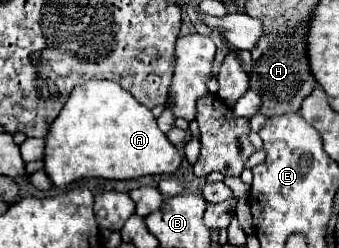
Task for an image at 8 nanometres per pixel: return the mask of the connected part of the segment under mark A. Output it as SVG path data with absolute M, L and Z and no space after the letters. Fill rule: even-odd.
M87 80L73 88L59 116L53 120L45 136L43 164L45 174L51 178L51 182L59 188L65 188L81 178L131 180L147 174L173 174L181 164L181 154L159 130L151 110L141 106L129 92L125 92L111 80Z

